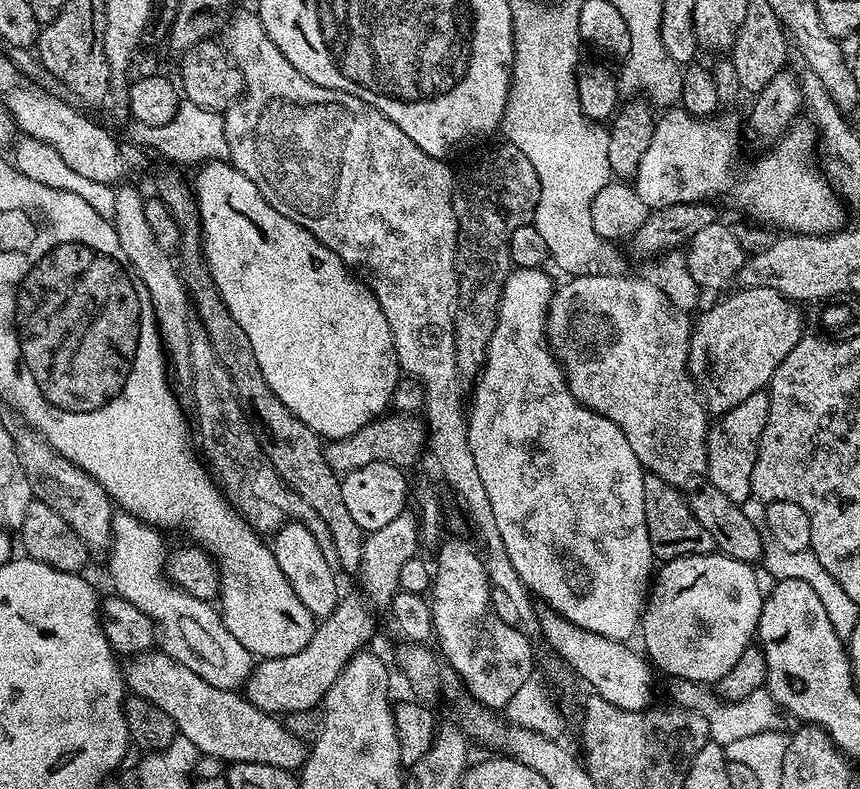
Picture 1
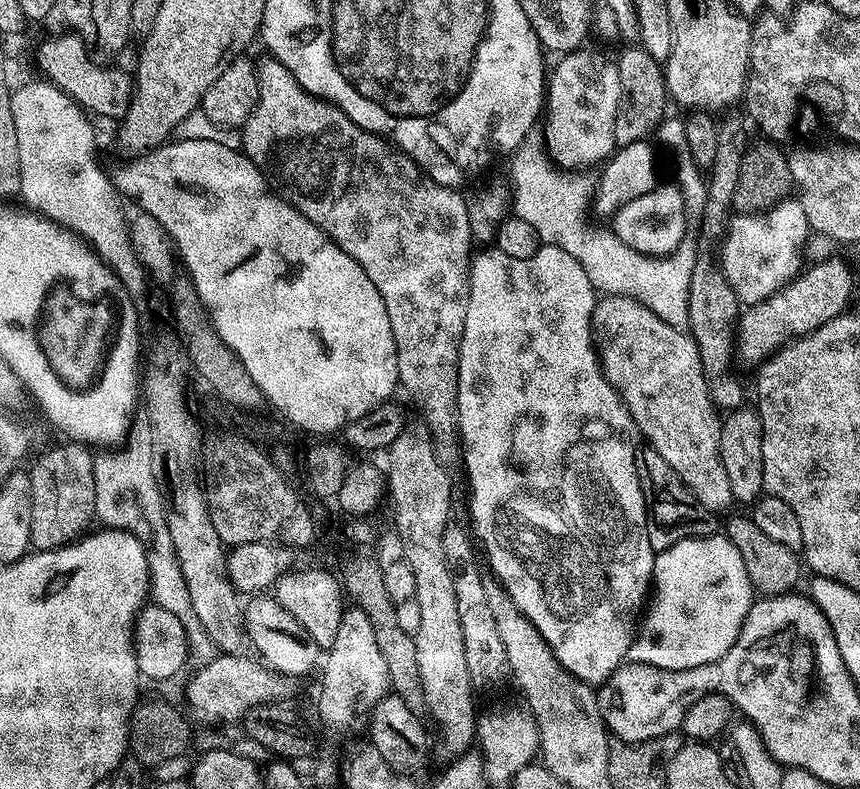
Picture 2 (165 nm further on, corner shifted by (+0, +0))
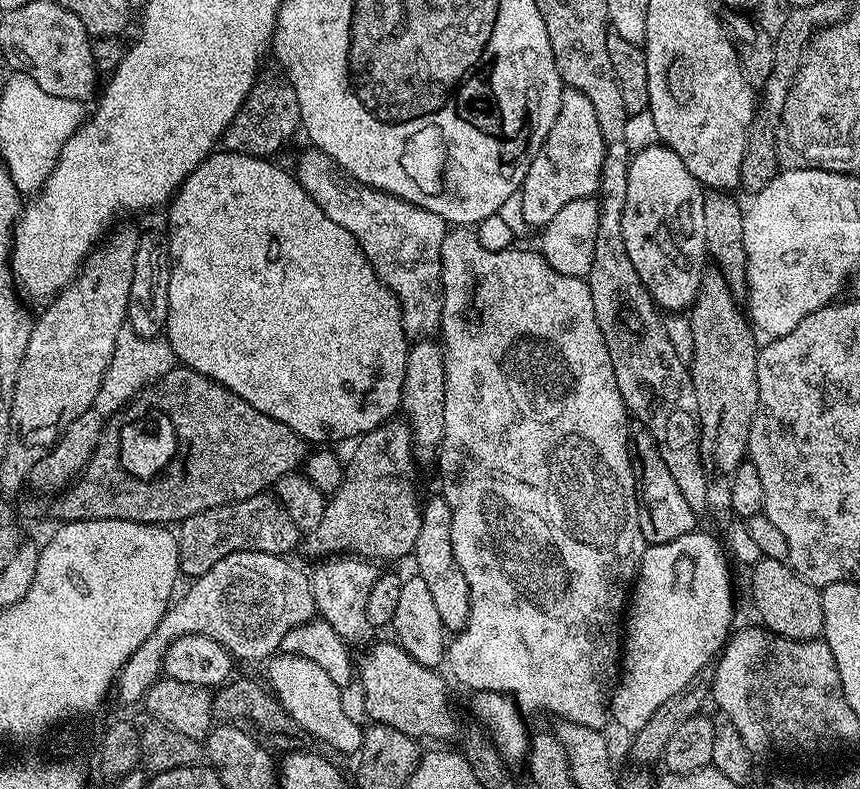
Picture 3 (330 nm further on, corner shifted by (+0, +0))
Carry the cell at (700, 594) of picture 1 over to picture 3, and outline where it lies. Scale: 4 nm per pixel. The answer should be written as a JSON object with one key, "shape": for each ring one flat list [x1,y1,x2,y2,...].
{"shape":[[703,530,682,534,682,538,674,538,674,542,649,544,645,547,640,571,634,581,634,591,626,604,626,623,622,628,622,667,619,669,618,679,610,697,610,720,613,725,616,723,622,731,628,732,627,734,634,734,638,730,642,730,642,726,646,726,646,722,650,722,650,714,654,714,654,710,658,710,658,706,662,706,662,702,666,702,666,698,670,698,681,686,686,686,686,682,690,682,690,678,694,678,694,674,698,674,698,670,709,667,717,659,718,653,723,649,730,635,730,629,733,627,733,625,731,626,732,576,728,573,728,564,730,565,730,560,721,541,719,544,710,533,703,532]]}

